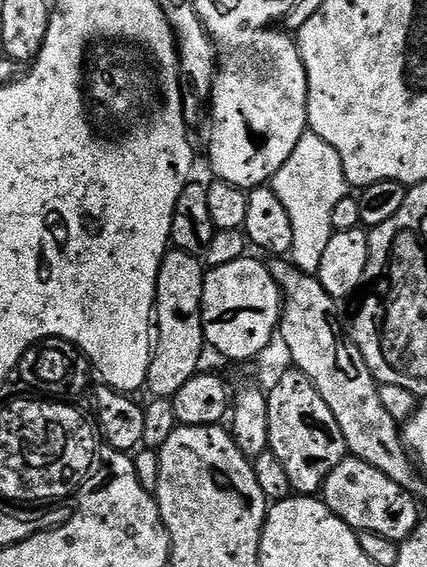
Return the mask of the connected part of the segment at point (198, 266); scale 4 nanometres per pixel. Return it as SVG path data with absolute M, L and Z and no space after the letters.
M172 248L162 260L156 285L154 349L148 369L146 390L157 398L170 398L201 369L200 357L206 351L202 328L202 292L206 270L201 259Z

